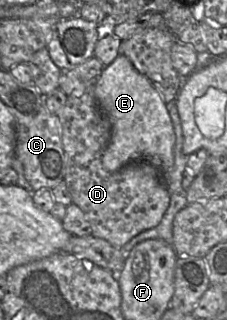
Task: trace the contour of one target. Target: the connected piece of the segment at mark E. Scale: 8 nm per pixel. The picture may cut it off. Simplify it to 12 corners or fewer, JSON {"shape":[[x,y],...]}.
{"shape":[[125,55],[94,96],[115,172],[145,160],[168,189],[176,137],[159,91]]}

